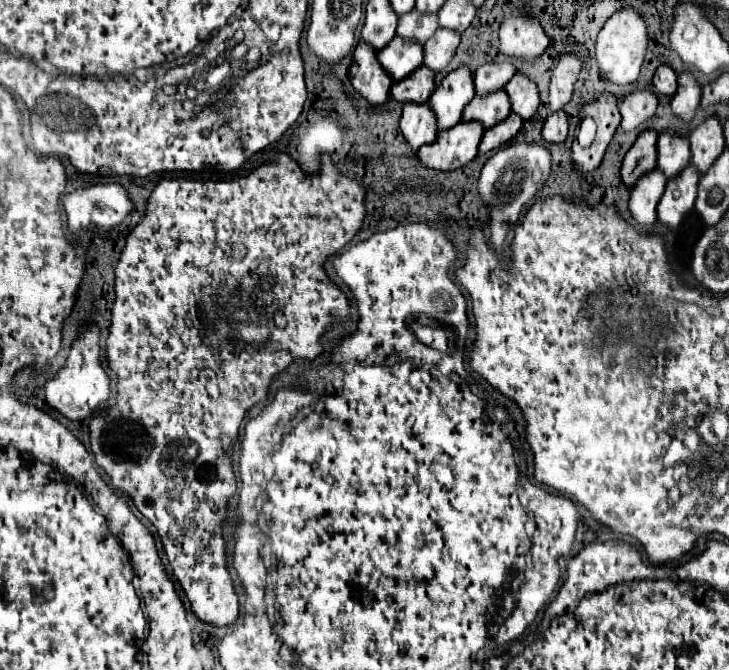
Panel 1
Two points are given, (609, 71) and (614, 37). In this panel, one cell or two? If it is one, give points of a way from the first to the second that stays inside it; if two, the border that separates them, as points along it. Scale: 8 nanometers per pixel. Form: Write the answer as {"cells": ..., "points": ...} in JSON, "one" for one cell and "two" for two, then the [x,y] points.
{"cells":"one","points":[[616,54]]}

